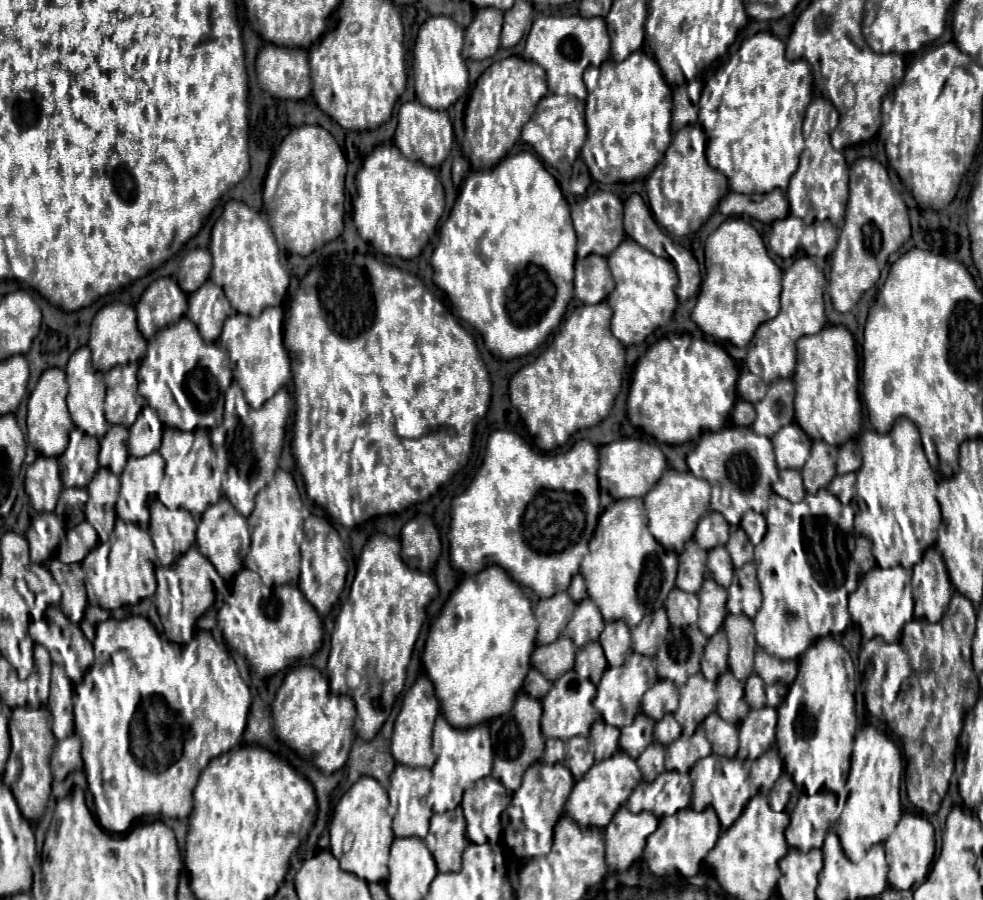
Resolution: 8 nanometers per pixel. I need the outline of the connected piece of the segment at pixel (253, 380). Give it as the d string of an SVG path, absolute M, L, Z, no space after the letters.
M268 307L260 317L248 315L230 315L224 323L224 331L218 339L218 345L226 349L232 365L234 381L242 387L246 401L260 409L264 401L268 401L276 391L286 387L292 381L290 359L283 345L283 324L285 311L282 307Z

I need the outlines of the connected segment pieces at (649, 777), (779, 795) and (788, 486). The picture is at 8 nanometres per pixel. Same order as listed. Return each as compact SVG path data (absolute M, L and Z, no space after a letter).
M652 743L636 759L636 763L644 775L644 781L654 781L664 771L664 757L666 757L666 747L660 743Z
M782 773L780 779L776 781L776 785L774 785L772 791L770 791L770 807L772 807L774 811L784 811L788 799L790 799L792 789L794 789L792 777L790 777L788 773Z
M794 469L780 471L780 479L772 485L772 489L788 501L802 501L806 495L806 489L802 485L802 475L800 471L794 471Z

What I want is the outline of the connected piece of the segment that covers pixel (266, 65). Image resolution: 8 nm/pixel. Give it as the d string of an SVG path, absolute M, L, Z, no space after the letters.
M264 45L256 59L258 85L278 99L306 99L310 95L310 65L304 49Z

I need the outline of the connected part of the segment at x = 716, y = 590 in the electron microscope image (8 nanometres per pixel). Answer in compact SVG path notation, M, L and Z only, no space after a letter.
M706 579L698 591L700 599L700 619L698 627L706 637L712 637L724 623L726 617L726 589L716 585L716 581Z

